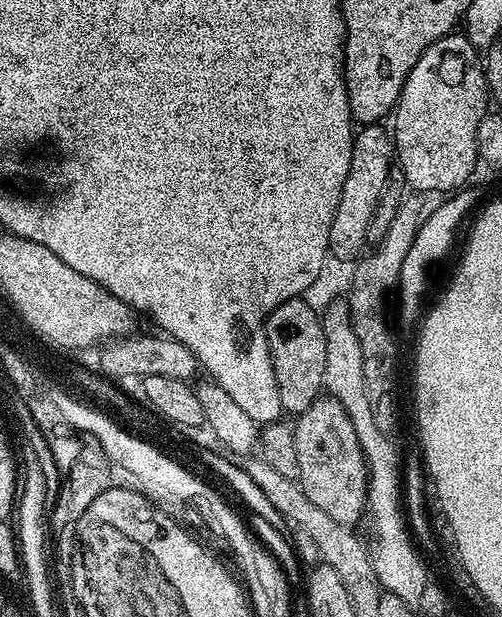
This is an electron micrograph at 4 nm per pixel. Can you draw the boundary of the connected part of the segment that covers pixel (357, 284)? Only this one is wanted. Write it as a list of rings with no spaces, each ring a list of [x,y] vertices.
[[[408,202],[399,205],[399,209],[395,211],[395,217],[391,225],[387,227],[384,236],[378,237],[375,249],[372,247],[354,265],[355,273],[351,276],[351,289],[345,293],[347,305],[351,307],[351,321],[355,327],[357,338],[361,342],[361,358],[363,359],[363,369],[365,370],[365,390],[367,397],[371,403],[373,410],[373,422],[377,422],[377,426],[382,432],[391,434],[395,428],[395,408],[391,405],[391,391],[395,388],[395,359],[399,356],[399,344],[395,341],[395,332],[391,329],[393,326],[393,316],[387,313],[387,307],[392,307],[393,297],[396,295],[399,287],[399,279],[401,278],[401,266],[404,265],[406,252],[413,244],[413,240],[417,236],[420,226],[421,213]]]

